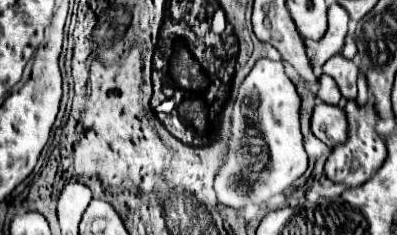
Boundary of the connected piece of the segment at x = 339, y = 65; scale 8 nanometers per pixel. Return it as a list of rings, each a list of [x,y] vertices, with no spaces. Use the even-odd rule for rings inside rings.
[[[341,53],[333,55],[323,65],[323,73],[331,75],[337,81],[339,91],[341,91],[341,95],[345,99],[355,99],[357,97],[357,75],[359,75],[359,67],[351,59],[345,59]]]

